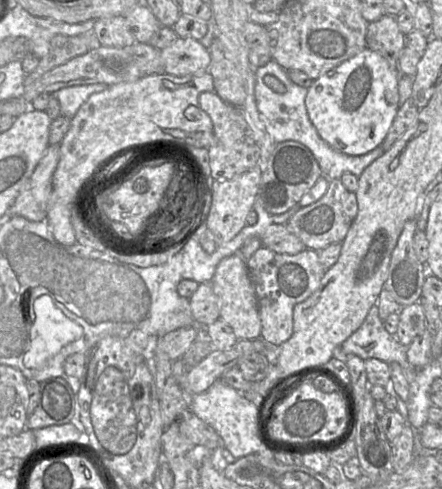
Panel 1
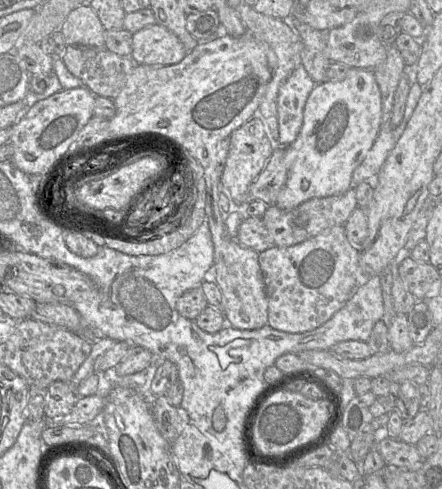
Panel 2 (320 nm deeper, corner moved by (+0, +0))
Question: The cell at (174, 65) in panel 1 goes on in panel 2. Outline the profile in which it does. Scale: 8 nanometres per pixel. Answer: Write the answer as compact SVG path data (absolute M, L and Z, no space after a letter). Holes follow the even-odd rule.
M159 24L137 31L132 40L131 58L138 65L173 65L181 62L188 53L177 36Z

